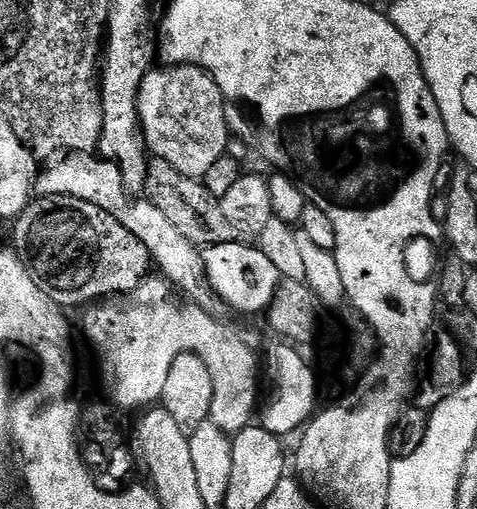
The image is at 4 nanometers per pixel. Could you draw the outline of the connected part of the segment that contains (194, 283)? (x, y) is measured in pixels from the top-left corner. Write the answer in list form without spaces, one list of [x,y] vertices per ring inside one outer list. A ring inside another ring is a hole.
[[[68,152],[60,157],[48,160],[45,169],[36,176],[35,192],[40,198],[49,196],[71,196],[78,200],[96,204],[99,209],[108,212],[115,220],[119,220],[125,229],[137,237],[150,253],[158,272],[176,290],[183,291],[196,308],[210,314],[218,314],[221,301],[212,289],[206,275],[206,265],[202,250],[187,237],[182,236],[174,228],[169,217],[161,212],[151,200],[131,201],[125,189],[124,178],[114,162],[90,152]],[[98,157],[98,158],[97,158]],[[54,159],[57,159],[53,161]]]

